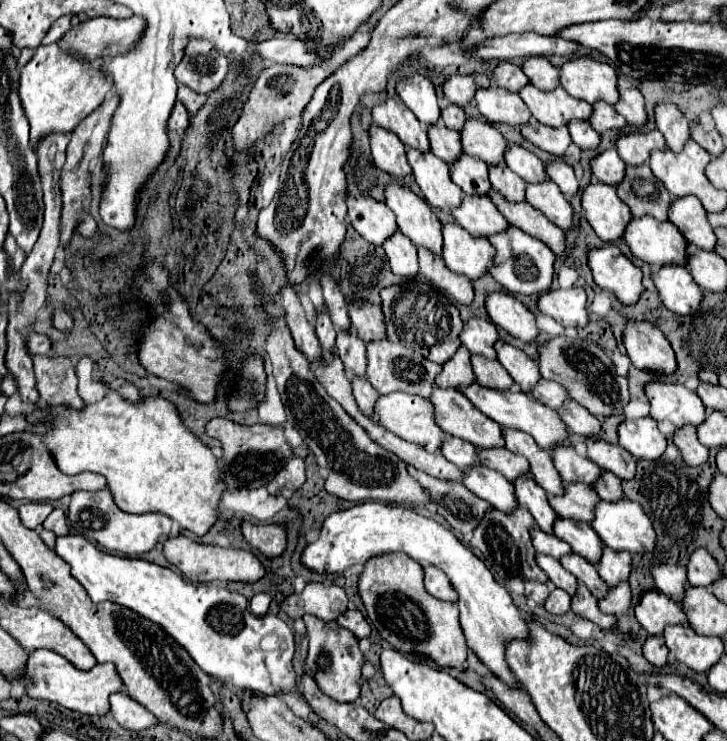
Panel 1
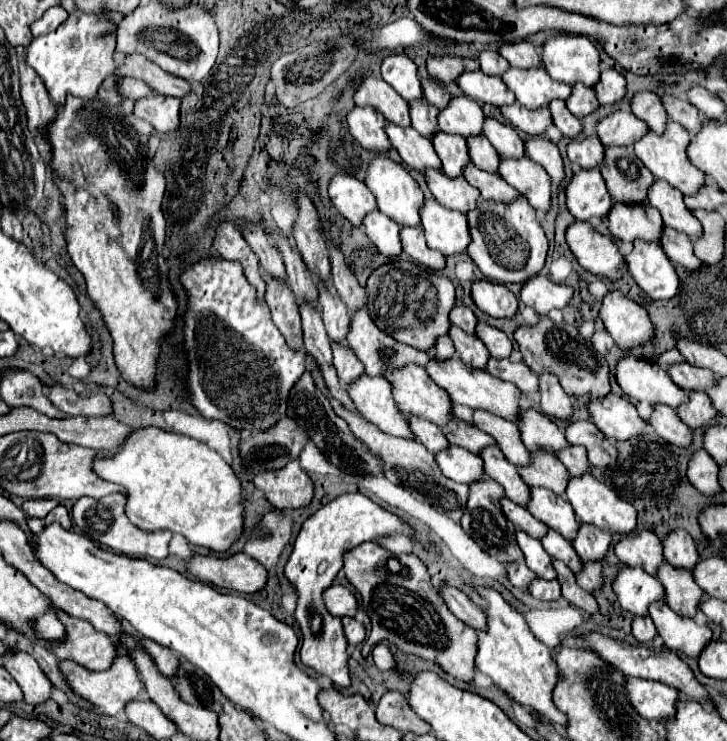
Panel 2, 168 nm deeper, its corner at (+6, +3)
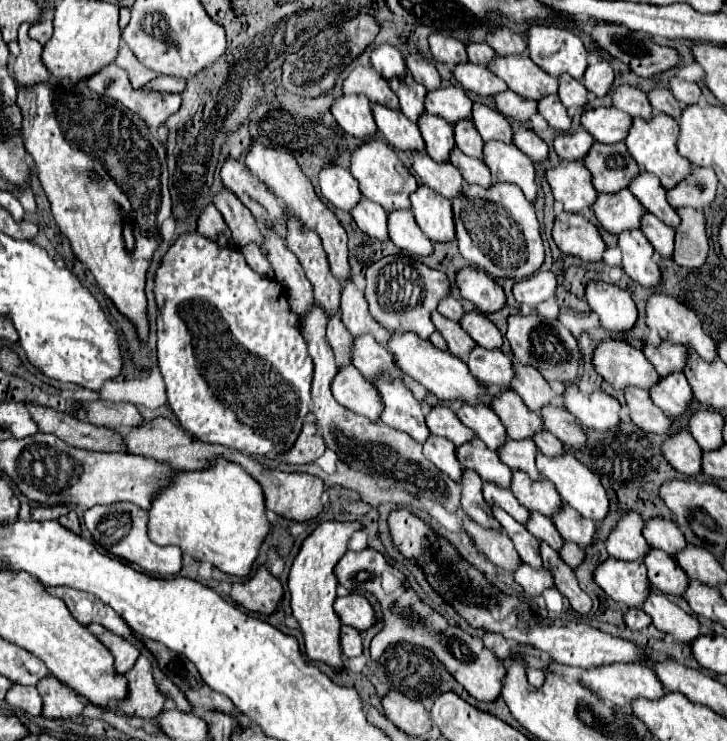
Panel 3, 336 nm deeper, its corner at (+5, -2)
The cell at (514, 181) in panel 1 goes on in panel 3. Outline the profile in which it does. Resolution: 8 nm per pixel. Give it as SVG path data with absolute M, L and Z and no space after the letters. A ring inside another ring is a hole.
M470 120L458 122L454 126L454 136L456 136L456 146L472 158L482 158L482 138L478 136L478 130L472 126Z

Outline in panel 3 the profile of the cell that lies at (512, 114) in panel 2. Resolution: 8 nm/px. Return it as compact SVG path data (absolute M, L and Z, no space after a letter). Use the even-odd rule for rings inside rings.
M506 90L494 96L494 100L496 100L496 108L500 114L504 114L510 120L518 120L522 124L528 124L530 118L538 112L534 100L524 100L518 94L514 94L512 90Z

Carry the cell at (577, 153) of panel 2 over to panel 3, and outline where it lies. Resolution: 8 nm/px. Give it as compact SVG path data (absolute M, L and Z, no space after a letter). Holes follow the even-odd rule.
M578 128L576 132L570 134L560 134L554 140L554 148L558 156L568 162L584 160L586 152L590 150L590 144L594 144L594 138L584 128Z

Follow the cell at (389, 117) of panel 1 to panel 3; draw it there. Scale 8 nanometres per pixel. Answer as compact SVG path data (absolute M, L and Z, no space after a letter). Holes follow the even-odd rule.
M356 66L344 78L344 94L364 94L372 104L382 104L386 108L400 110L398 98L392 92L390 84L374 68Z

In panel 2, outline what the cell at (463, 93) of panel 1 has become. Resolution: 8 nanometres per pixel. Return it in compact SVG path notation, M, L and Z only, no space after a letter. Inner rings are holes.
M429 55L427 59L429 75L441 83L455 81L457 75L465 71L477 71L477 69L479 69L479 63L475 59L449 57L449 55Z

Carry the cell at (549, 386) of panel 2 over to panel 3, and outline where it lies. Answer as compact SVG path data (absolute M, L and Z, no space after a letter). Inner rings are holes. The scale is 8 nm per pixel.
M516 364L514 370L516 370L516 378L514 378L512 390L518 392L518 396L526 402L526 406L532 412L540 412L546 404L554 402L554 398L558 394L550 388L550 384L544 380L544 376L540 372L536 372L536 368Z

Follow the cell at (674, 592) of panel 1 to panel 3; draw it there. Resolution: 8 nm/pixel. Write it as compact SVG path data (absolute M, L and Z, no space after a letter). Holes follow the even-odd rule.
M628 512L622 516L622 520L618 522L618 526L610 532L608 540L606 540L606 548L608 554L612 558L618 560L642 560L646 556L646 552L650 550L650 546L646 544L644 536L642 536L642 528L644 528L644 520L634 514Z

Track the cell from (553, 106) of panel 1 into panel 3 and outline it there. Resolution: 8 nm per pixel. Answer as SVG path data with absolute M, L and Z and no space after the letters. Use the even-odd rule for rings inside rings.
M528 54L520 56L496 56L488 64L490 72L502 78L512 92L524 96L526 100L540 100L542 96L558 92L558 78L546 74L540 66L536 66Z

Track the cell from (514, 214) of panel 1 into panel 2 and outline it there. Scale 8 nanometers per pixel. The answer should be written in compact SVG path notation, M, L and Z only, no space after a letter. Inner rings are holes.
M469 163L465 167L463 177L467 179L467 183L471 183L473 187L477 187L481 191L483 199L497 199L497 201L505 201L507 203L513 197L521 197L497 173L489 173L489 171L477 169L477 167L473 167L473 163Z

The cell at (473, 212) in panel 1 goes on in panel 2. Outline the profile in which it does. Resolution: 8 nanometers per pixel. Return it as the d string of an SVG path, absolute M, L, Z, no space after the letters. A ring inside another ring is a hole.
M425 169L425 181L429 185L429 191L441 205L457 209L461 213L469 211L469 207L475 207L477 199L481 199L479 191L475 187L469 187L463 177L451 179L441 169Z

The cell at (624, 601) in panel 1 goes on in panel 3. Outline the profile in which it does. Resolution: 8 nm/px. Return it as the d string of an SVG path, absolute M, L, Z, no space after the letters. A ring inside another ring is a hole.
M564 542L564 548L562 548L562 552L560 552L560 558L562 558L572 570L576 570L576 568L584 562L586 554L584 554L584 550L582 550L580 546L576 546L576 544L572 544L572 542Z

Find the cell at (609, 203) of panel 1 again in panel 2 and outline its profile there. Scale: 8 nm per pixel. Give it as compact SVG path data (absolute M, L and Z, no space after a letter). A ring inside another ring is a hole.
M597 169L575 171L571 181L565 183L565 197L569 213L579 221L589 221L591 217L605 219L613 205Z

